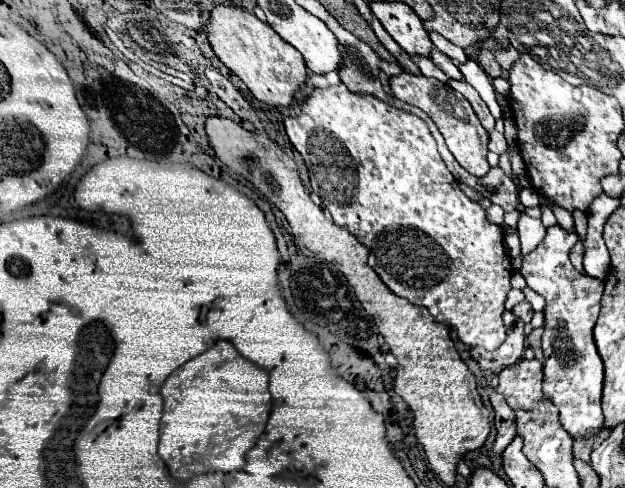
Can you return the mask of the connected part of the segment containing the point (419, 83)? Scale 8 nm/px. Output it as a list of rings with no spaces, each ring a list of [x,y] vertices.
[[[399,73],[395,77],[389,79],[389,85],[391,85],[391,95],[409,103],[409,105],[415,105],[419,107],[421,111],[425,111],[433,123],[437,125],[437,129],[441,131],[449,151],[453,153],[453,157],[457,159],[457,163],[469,171],[471,175],[475,177],[483,177],[491,167],[487,163],[487,143],[489,143],[489,133],[483,129],[483,125],[479,123],[473,107],[469,105],[469,101],[449,89],[449,85],[437,81],[437,79],[427,79],[423,75],[411,75],[411,73]]]

